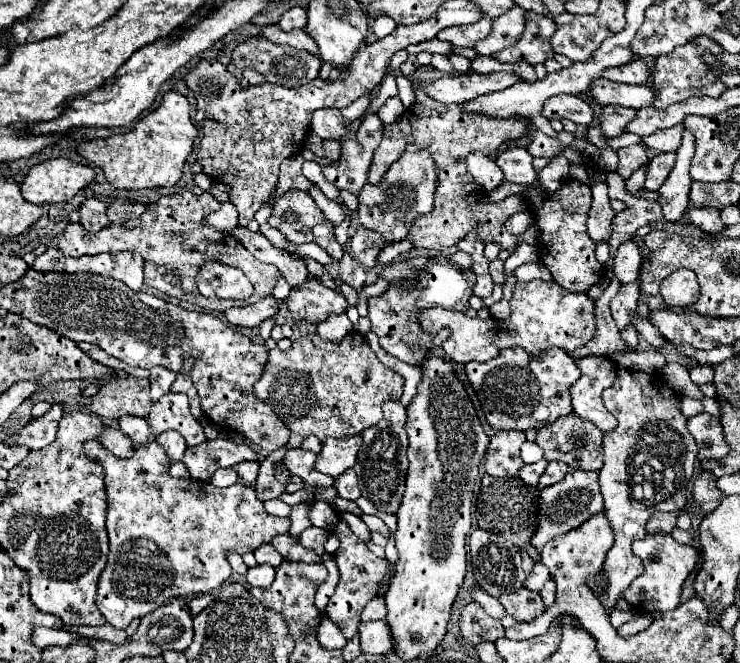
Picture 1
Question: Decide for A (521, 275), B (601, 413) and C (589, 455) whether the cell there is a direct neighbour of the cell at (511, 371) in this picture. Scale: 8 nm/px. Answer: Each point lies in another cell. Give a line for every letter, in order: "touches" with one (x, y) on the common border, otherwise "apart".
A: apart
B: touches (575, 384)
C: touches (554, 421)

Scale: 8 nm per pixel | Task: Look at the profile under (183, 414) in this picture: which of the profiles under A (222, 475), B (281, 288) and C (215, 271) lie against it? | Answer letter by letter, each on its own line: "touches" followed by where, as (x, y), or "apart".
A: apart
B: apart
C: apart

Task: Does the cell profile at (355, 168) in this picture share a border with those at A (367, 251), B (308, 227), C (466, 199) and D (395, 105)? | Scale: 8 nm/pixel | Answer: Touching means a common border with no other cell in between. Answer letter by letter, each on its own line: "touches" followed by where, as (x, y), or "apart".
A: apart
B: apart
C: touches (374, 152)
D: touches (380, 118)

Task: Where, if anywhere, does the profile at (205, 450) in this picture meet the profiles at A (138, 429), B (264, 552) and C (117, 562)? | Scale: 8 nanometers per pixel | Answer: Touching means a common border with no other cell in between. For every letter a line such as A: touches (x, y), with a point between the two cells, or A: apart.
A: apart
B: apart
C: touches (197, 480)

